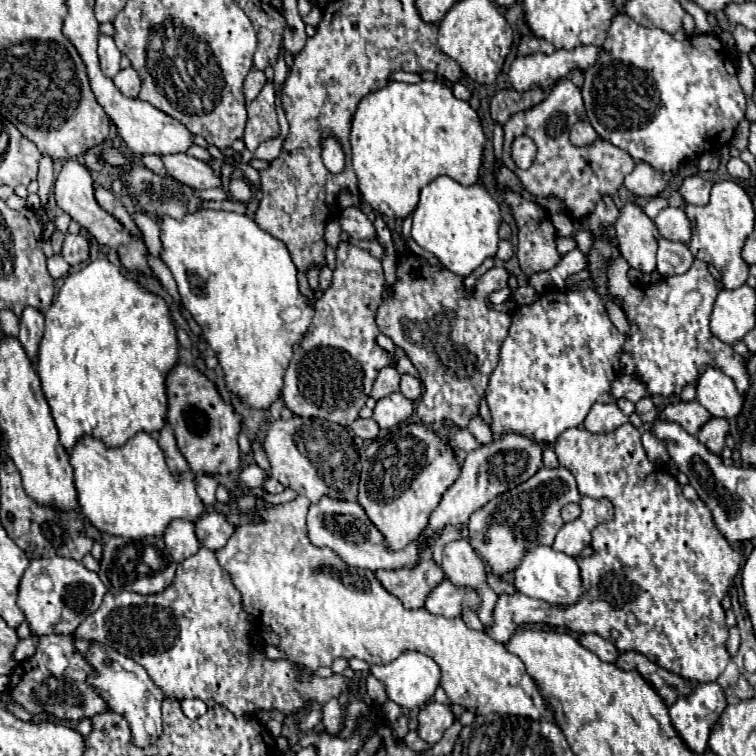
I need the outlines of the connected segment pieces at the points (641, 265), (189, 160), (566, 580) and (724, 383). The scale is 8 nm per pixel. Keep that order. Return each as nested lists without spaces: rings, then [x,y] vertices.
[[[624,204],[614,224],[620,252],[628,264],[644,274],[656,270],[656,226],[638,204]]]
[[[188,154],[162,156],[162,162],[164,162],[166,172],[174,180],[178,180],[178,182],[194,188],[194,190],[206,190],[206,188],[222,186],[222,180],[212,170],[212,166],[194,158],[194,156],[188,156]]]
[[[536,546],[530,552],[526,552],[524,560],[520,562],[518,570],[514,572],[514,586],[518,592],[538,598],[550,604],[576,604],[584,596],[584,586],[580,578],[580,568],[572,556],[564,556],[562,552],[556,552],[550,546]]]
[[[706,368],[700,374],[698,384],[698,402],[716,418],[734,418],[742,408],[742,396],[738,394],[734,380],[724,376],[718,368]]]

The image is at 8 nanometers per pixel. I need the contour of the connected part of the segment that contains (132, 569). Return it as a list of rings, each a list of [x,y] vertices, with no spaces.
[[[110,536],[108,542],[104,544],[104,556],[100,560],[98,576],[100,580],[104,580],[104,586],[114,594],[124,590],[132,590],[138,594],[158,594],[172,584],[176,566],[178,562],[170,556],[162,538],[130,540],[130,538]]]

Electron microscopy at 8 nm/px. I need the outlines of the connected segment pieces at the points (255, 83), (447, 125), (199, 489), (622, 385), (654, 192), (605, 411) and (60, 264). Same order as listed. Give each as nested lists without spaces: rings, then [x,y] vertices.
[[[252,68],[252,70],[248,72],[246,80],[244,80],[244,98],[246,98],[246,102],[252,102],[252,100],[258,96],[258,92],[264,88],[264,84],[266,84],[264,72]]]
[[[390,82],[388,86],[368,94],[354,116],[352,122],[352,166],[358,178],[358,188],[362,198],[382,216],[398,216],[406,218],[418,206],[420,190],[430,184],[434,178],[446,174],[452,180],[460,182],[462,186],[472,186],[478,182],[480,166],[482,166],[482,150],[484,150],[484,130],[476,110],[458,100],[442,82],[420,82],[420,84],[406,84],[406,82]]]
[[[206,474],[196,476],[194,482],[196,482],[196,494],[200,496],[200,500],[208,508],[212,508],[216,504],[216,488],[218,488],[218,482],[212,476],[206,476]]]
[[[620,374],[614,382],[612,382],[612,396],[618,398],[626,398],[630,402],[638,402],[642,398],[650,398],[646,386],[632,374]]]
[[[638,162],[636,168],[632,170],[632,174],[626,176],[624,184],[630,192],[634,192],[636,196],[644,196],[644,198],[658,196],[666,188],[666,182],[662,180],[662,174],[646,162]]]
[[[594,404],[584,420],[584,428],[594,434],[604,434],[626,424],[628,416],[616,404]]]
[[[52,256],[48,258],[48,272],[52,278],[62,278],[68,274],[68,262],[62,256]]]

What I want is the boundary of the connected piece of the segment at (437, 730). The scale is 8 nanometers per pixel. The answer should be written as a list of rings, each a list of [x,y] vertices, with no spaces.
[[[428,702],[420,714],[418,714],[418,736],[428,742],[428,744],[436,744],[444,730],[450,728],[454,722],[454,714],[450,712],[448,704],[438,704],[438,702]]]

